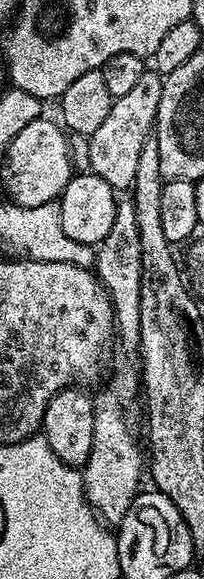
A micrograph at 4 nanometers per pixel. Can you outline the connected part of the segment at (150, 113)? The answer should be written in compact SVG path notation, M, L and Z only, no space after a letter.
M145 70L142 74L142 79L139 80L129 92L113 99L109 116L102 121L102 126L98 126L98 130L94 130L92 136L87 137L89 146L88 168L94 174L98 174L98 178L106 178L106 182L110 182L110 186L114 189L123 190L124 188L124 190L128 190L132 187L142 145L146 142L148 136L153 135L156 127L158 102L162 102L163 85L164 77L161 76L159 72Z

